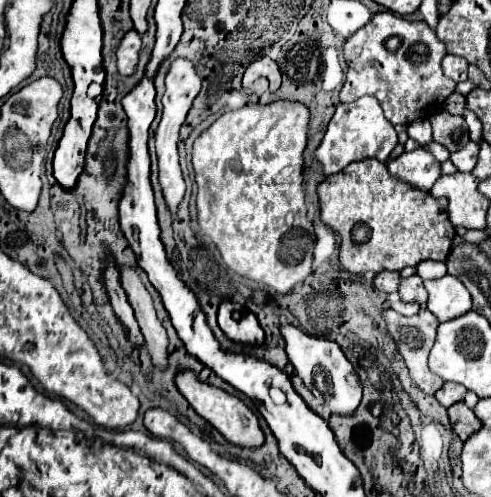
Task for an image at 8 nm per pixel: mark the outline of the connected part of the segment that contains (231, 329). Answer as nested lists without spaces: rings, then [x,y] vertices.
[[[231,300],[219,304],[219,326],[227,338],[237,342],[261,344],[265,338],[255,314]]]

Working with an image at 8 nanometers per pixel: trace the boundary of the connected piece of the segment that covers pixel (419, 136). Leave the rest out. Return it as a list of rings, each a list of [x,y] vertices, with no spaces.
[[[423,118],[421,120],[415,120],[413,124],[409,124],[407,134],[415,142],[419,142],[419,146],[427,146],[433,140],[433,136],[431,136],[431,124],[427,120],[423,120]]]

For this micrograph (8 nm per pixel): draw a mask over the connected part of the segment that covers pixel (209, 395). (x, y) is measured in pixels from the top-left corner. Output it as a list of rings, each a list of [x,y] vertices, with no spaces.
[[[179,370],[175,376],[175,384],[179,388],[179,392],[187,398],[187,402],[195,408],[195,412],[205,418],[211,426],[215,426],[231,444],[241,446],[241,448],[257,448],[263,444],[263,432],[259,428],[257,416],[253,414],[253,410],[235,394],[229,394],[217,386],[205,384],[197,378],[195,372],[191,370]]]

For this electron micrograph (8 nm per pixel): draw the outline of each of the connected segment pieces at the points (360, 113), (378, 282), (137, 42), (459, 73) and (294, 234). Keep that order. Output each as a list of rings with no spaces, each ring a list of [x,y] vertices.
[[[363,96],[363,98],[355,100],[353,104],[337,106],[315,156],[323,164],[325,176],[331,176],[333,172],[341,172],[345,166],[349,166],[351,162],[357,162],[357,160],[377,158],[379,162],[387,162],[389,154],[395,146],[397,146],[397,132],[395,132],[393,124],[385,118],[383,108],[379,106],[377,98]]]
[[[383,270],[381,274],[375,276],[375,286],[381,290],[381,292],[397,292],[399,290],[399,282],[401,282],[401,276],[399,272],[389,272],[389,270]]]
[[[135,30],[127,32],[117,50],[117,68],[123,76],[135,74],[139,64],[139,50],[141,50],[141,36]]]
[[[447,54],[445,60],[443,60],[443,72],[445,72],[445,76],[451,78],[451,80],[455,80],[455,82],[467,80],[467,66],[469,66],[469,62],[465,58],[461,58],[461,56]]]
[[[277,100],[265,106],[247,104],[219,116],[193,144],[193,170],[199,186],[199,228],[215,242],[223,262],[231,270],[267,284],[281,294],[287,294],[297,282],[313,272],[315,232],[307,218],[303,192],[303,152],[307,146],[309,118],[309,108],[293,100]]]

